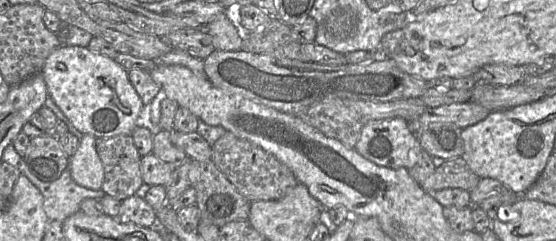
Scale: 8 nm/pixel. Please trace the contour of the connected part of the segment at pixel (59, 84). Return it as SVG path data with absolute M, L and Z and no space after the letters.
M61 44L46 59L41 75L45 80L49 96L81 133L91 134L96 138L107 138L131 135L136 128L136 121L144 104L130 82L127 70L114 59L92 52L88 47Z

